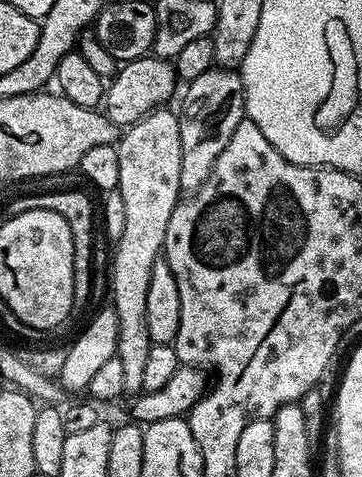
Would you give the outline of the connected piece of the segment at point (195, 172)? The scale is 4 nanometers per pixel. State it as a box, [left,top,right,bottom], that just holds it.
[178,66,245,193]

